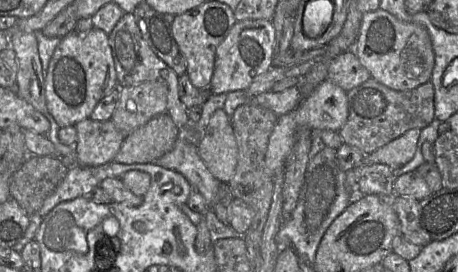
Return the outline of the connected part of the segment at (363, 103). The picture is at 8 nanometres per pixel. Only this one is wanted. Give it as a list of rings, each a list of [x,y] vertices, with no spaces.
[[[370,78],[347,92],[348,118],[338,133],[343,144],[356,147],[365,155],[373,153],[409,130],[422,130],[427,127],[435,119],[434,96],[434,86],[431,82],[422,84],[412,90],[396,91]]]

